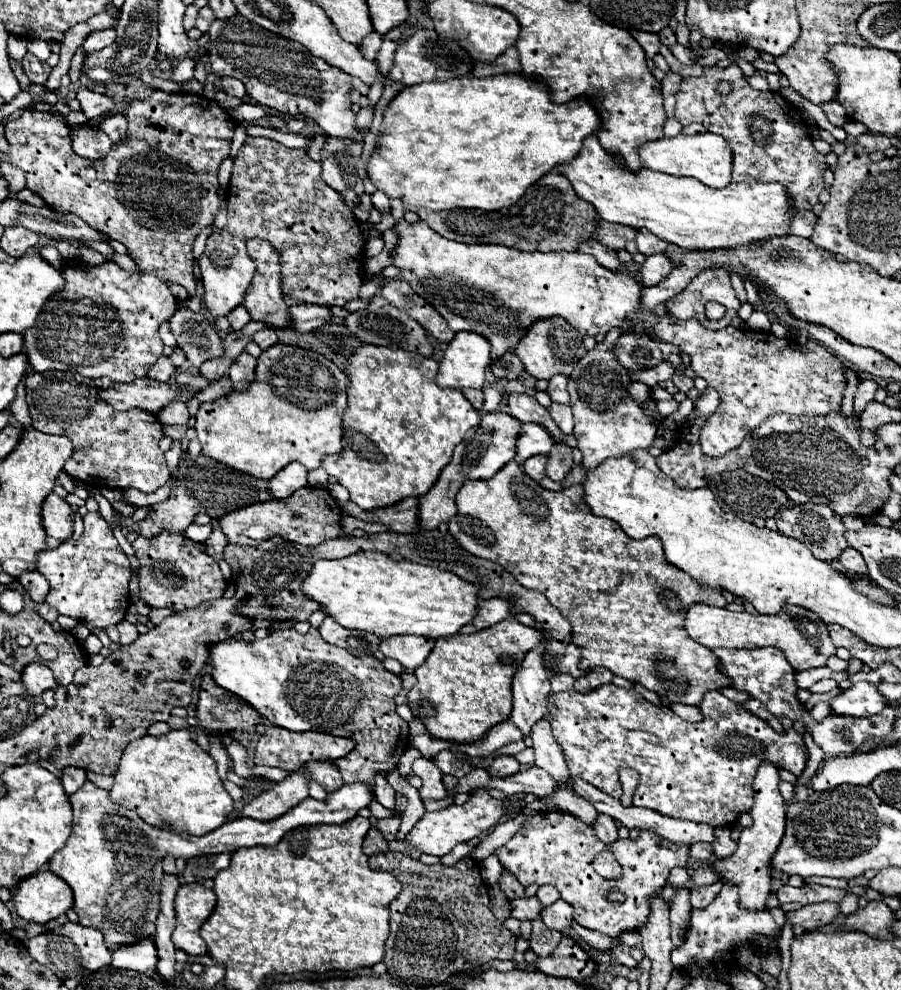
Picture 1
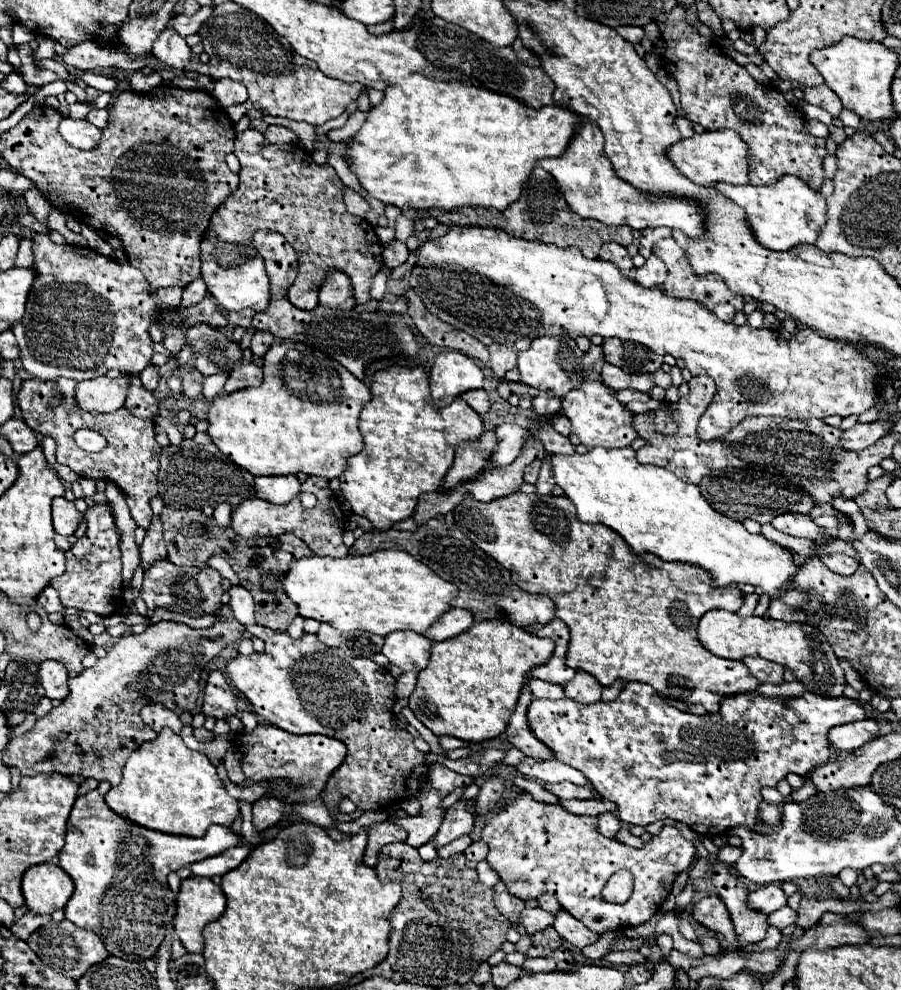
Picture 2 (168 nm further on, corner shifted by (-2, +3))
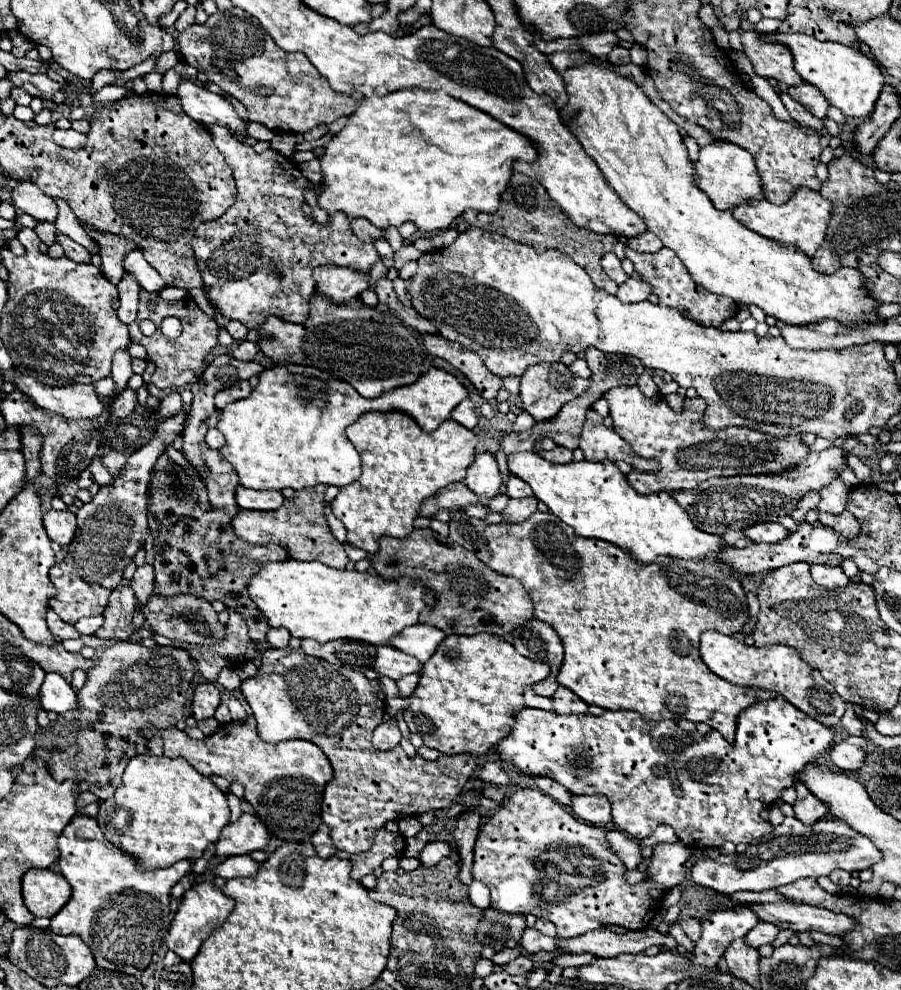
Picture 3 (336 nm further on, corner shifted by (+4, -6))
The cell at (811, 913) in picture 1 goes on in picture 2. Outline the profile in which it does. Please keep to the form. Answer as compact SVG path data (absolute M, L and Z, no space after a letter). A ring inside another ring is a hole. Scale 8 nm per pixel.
M784 905L784 907L780 907L778 911L774 911L772 915L768 915L768 925L778 927L778 929L784 929L784 927L788 927L788 925L794 925L796 919L798 919L796 911L792 911L788 905Z

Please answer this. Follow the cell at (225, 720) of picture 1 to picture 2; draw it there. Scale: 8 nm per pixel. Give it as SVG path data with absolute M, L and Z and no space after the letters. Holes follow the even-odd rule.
M212 671L208 677L208 685L204 689L204 705L202 713L206 717L224 719L226 715L236 715L236 691L230 689L230 683L220 671Z

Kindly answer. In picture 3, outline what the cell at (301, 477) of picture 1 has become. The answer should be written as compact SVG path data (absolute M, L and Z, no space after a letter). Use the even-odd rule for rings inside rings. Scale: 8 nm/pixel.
M238 486L236 502L246 510L274 510L284 504L284 496L278 490L252 490L246 486Z

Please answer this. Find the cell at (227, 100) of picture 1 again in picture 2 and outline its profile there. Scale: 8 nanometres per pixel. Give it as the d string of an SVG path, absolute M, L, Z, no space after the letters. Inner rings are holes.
M268 125L268 129L264 131L266 141L270 143L296 143L298 135L286 127L276 127L276 125Z

